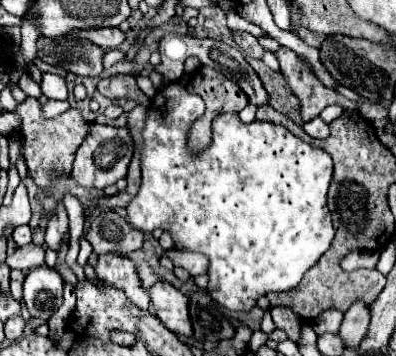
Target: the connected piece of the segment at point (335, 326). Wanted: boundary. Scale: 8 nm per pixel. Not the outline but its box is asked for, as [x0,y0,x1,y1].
[311,309,343,335]

